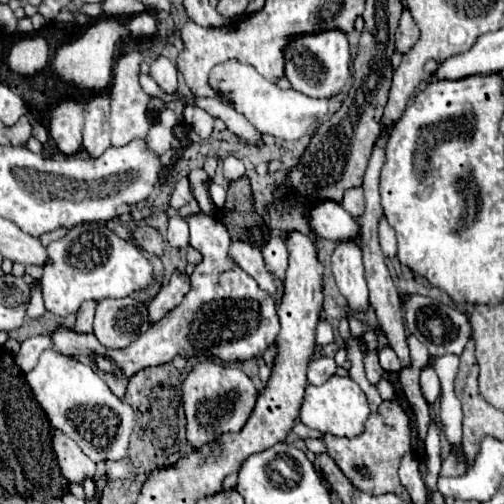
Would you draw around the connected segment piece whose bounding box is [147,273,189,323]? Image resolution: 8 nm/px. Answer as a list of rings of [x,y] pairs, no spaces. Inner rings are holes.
[[[173,273],[171,281],[157,293],[157,297],[149,303],[147,311],[149,311],[149,321],[157,323],[161,321],[173,307],[177,307],[183,301],[183,295],[189,289],[189,279],[187,275],[181,273]]]

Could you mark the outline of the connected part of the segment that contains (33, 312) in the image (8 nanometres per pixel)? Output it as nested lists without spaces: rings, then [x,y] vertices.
[[[31,287],[31,303],[29,303],[27,315],[33,317],[33,319],[41,319],[45,313],[47,313],[47,309],[45,309],[45,303],[43,303],[39,287]]]

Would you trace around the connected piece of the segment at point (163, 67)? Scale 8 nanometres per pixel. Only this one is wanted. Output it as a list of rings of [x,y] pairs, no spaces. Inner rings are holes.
[[[157,57],[151,63],[149,75],[157,81],[157,85],[163,91],[167,91],[167,93],[177,91],[177,69],[175,69],[175,65],[167,57]]]

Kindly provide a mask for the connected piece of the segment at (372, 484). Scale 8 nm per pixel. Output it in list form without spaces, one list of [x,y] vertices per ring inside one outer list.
[[[397,401],[381,405],[381,413],[369,415],[365,423],[365,431],[359,433],[353,439],[345,437],[335,437],[335,435],[323,435],[323,441],[327,445],[327,453],[333,457],[337,467],[345,473],[345,477],[363,493],[367,495],[383,495],[383,493],[395,493],[403,497],[405,501],[409,499],[409,493],[401,485],[397,477],[399,461],[401,457],[411,449],[411,429],[409,429],[409,419],[405,411],[399,407]]]

